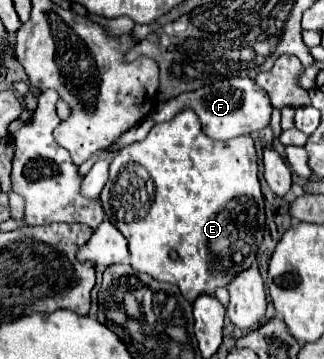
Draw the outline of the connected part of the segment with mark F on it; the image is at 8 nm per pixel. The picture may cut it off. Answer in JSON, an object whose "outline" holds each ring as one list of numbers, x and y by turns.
{"outline":[[227,78,227,80,221,80,217,84,209,84,205,88,195,90,195,92,185,92,185,94,179,94,177,98,173,98,173,100,157,104,153,108,151,118,155,122,171,120,185,106,191,108,199,116,205,134,211,136,213,140,229,140,229,138,235,138,235,136,259,132,269,124,271,112,273,112,269,94,265,90,257,88,255,80,251,80,251,78]]}

